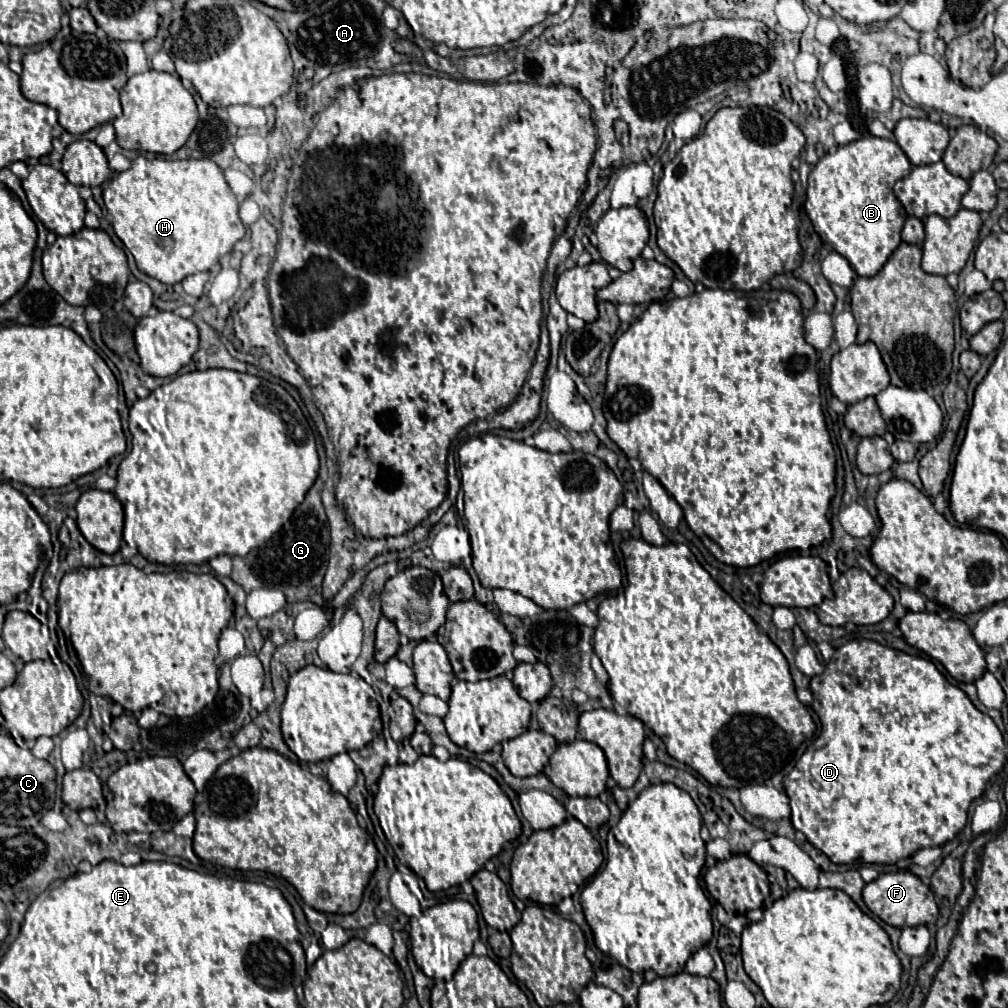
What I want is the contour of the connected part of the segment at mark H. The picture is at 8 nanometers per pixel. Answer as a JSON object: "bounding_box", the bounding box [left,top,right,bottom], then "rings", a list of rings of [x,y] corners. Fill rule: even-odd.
{"bounding_box":[104,156,246,284],"rings":[[[138,156],[128,170],[116,174],[104,188],[104,204],[116,236],[132,252],[138,270],[164,284],[178,284],[190,274],[212,270],[246,234],[238,218],[238,200],[226,184],[222,170],[210,158],[164,160]]]}

